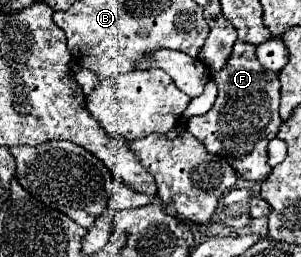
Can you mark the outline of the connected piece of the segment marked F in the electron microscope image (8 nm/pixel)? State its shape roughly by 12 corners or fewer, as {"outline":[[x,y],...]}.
{"outline":[[236,42],[212,72],[218,98],[188,120],[212,154],[252,182],[282,124],[280,82]]}

